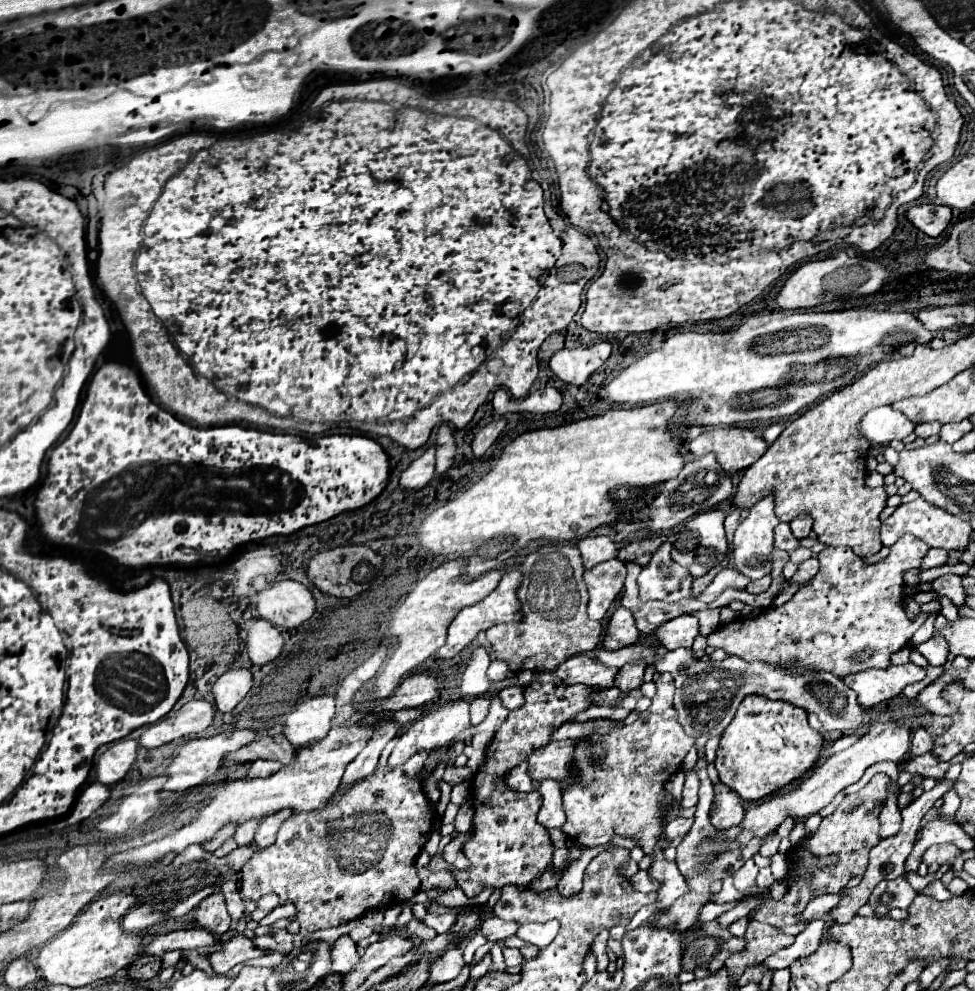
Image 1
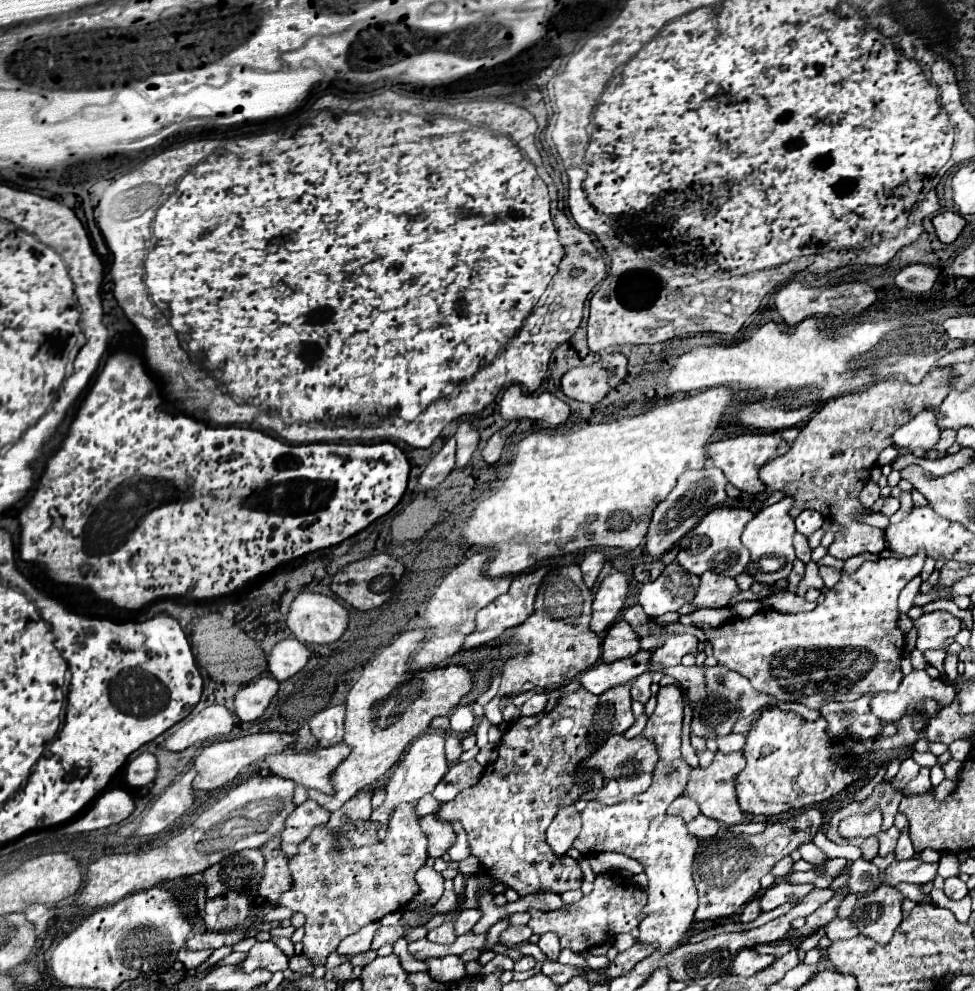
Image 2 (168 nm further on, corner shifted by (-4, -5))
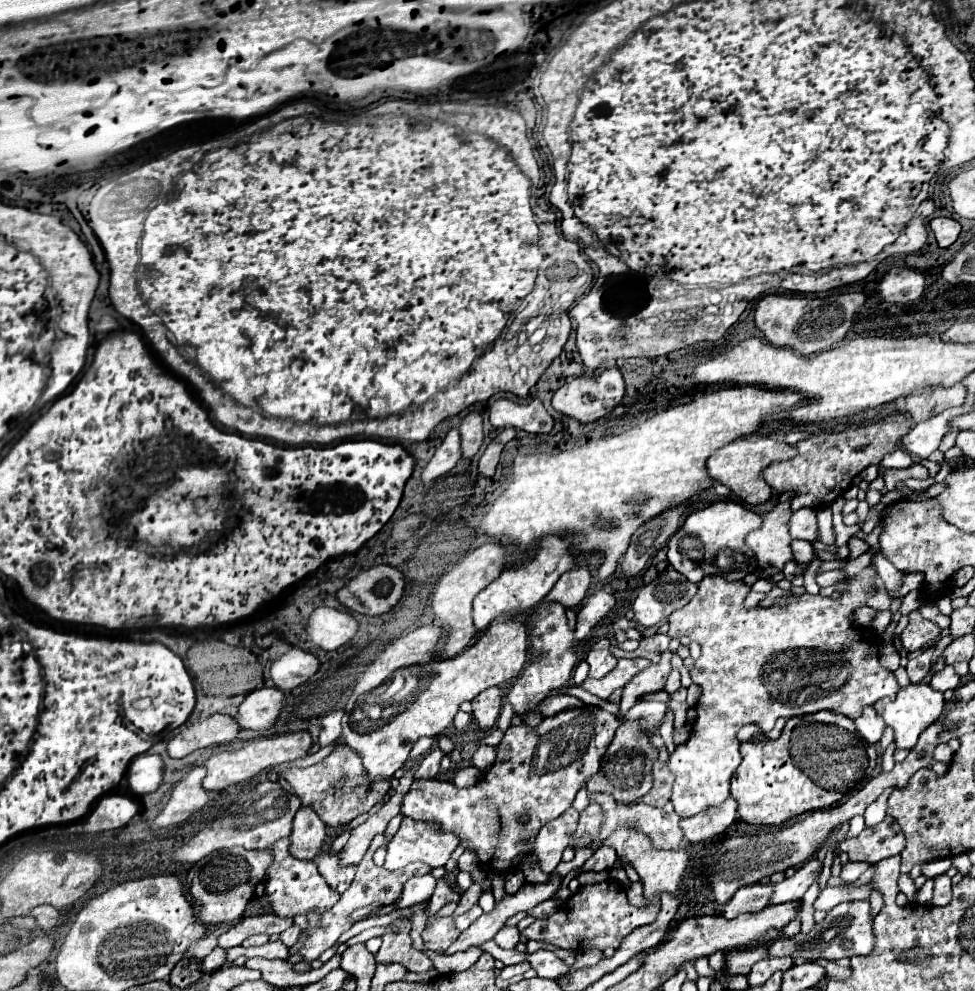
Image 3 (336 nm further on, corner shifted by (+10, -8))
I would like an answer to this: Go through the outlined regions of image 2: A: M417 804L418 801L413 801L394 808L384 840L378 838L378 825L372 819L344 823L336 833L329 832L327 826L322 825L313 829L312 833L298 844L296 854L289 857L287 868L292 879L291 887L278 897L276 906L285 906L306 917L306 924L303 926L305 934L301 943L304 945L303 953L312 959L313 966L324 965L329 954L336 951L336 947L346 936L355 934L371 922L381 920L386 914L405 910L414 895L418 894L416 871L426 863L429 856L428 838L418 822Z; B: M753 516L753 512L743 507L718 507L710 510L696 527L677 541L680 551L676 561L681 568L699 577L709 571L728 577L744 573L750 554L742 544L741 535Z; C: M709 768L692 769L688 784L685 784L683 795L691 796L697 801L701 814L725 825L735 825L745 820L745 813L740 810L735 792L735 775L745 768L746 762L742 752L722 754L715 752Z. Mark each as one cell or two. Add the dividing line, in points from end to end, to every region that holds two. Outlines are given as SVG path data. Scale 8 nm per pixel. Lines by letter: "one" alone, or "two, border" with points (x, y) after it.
A: one
B: one
C: one

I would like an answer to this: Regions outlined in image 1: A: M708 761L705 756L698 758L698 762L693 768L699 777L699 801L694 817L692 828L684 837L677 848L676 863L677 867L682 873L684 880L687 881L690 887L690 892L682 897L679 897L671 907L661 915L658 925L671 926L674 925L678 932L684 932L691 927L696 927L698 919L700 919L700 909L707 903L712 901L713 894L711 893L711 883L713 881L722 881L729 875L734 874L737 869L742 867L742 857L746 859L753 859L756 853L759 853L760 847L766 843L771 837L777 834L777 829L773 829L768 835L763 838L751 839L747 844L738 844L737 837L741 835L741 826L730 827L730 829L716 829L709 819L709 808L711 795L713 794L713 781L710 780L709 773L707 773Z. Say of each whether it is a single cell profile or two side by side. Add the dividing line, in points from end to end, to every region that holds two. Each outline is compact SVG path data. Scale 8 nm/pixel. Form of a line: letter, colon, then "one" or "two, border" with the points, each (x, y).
A: one

